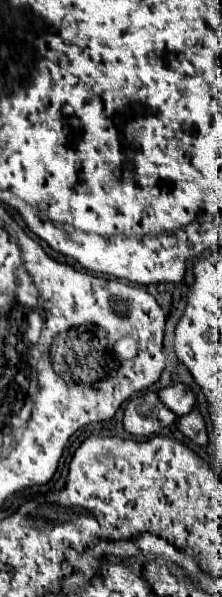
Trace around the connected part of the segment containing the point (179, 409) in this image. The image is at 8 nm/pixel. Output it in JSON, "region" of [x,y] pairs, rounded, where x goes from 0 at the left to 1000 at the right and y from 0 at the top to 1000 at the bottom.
{"region":[[[779,643],[779,647],[725,650],[716,653],[716,667],[797,697],[824,697],[824,693],[860,690],[860,683],[878,680],[878,660],[869,660],[869,653],[851,647],[824,647],[824,643]]]}

